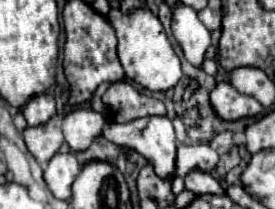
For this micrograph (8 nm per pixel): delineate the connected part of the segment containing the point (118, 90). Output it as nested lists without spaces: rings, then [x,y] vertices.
[[[115,82],[101,100],[109,106],[107,120],[129,122],[139,116],[165,116],[165,104],[149,94],[141,94],[127,82]]]

